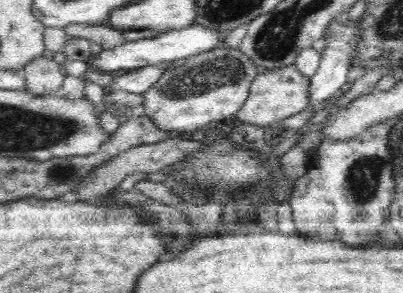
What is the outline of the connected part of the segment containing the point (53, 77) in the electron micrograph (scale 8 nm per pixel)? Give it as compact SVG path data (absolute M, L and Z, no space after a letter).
M46 57L36 59L23 72L27 91L38 97L61 91L65 76L58 63Z

